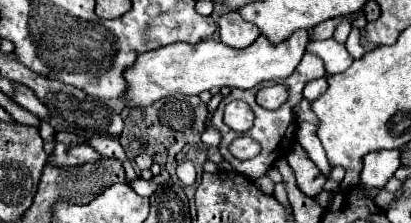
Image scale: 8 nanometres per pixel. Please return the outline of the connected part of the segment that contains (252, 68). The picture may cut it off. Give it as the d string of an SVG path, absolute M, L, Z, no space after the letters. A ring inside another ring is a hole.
M306 31L294 33L280 45L270 45L266 37L258 37L246 49L232 49L222 45L220 41L206 39L200 43L174 43L162 49L154 49L138 55L136 63L124 71L126 91L122 93L122 101L128 107L148 107L154 101L160 101L168 95L200 95L202 91L210 91L212 87L238 87L252 89L254 85L270 79L288 77L300 63L304 49L310 37Z

